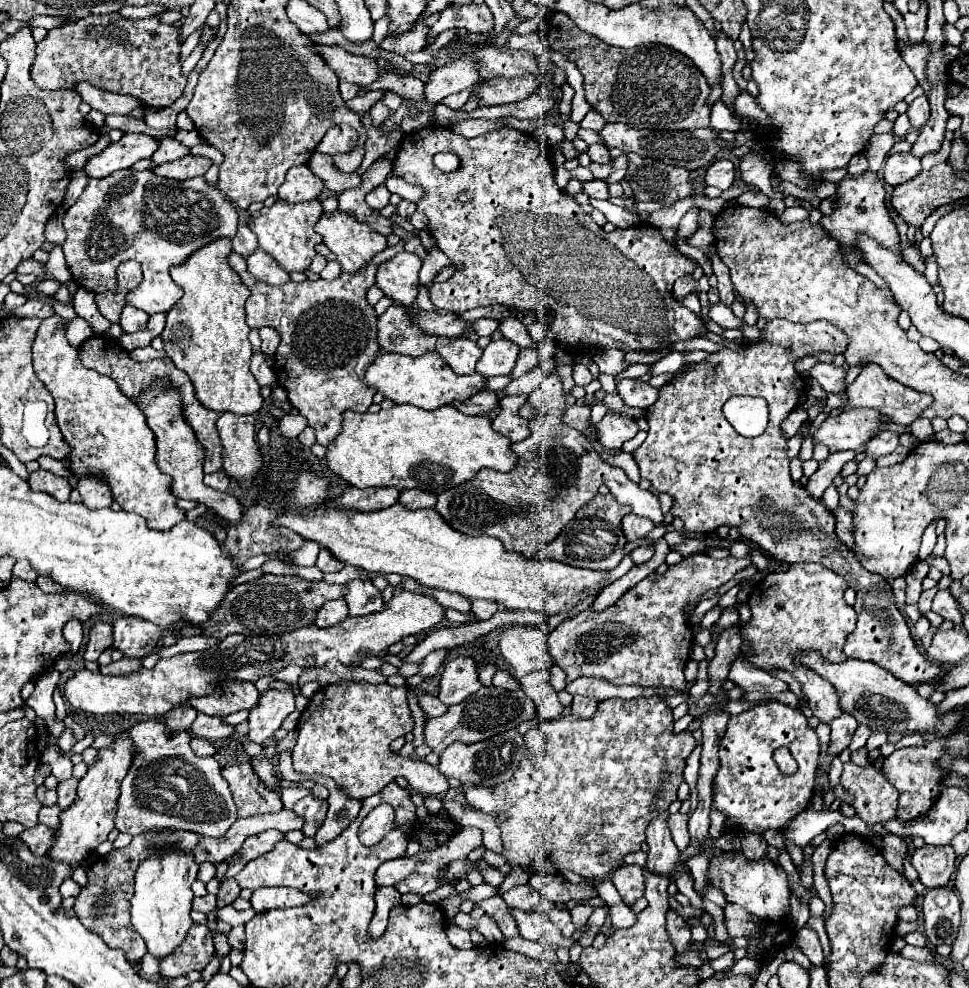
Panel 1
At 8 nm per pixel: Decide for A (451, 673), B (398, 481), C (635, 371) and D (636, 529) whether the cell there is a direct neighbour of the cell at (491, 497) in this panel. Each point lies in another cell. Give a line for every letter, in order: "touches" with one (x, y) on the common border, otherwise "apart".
A: apart
B: touches (486, 467)
C: apart
D: touches (644, 517)

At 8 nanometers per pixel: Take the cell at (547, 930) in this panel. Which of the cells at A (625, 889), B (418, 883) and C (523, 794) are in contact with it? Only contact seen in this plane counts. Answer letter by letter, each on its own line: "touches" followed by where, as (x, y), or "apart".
A: apart
B: apart
C: apart

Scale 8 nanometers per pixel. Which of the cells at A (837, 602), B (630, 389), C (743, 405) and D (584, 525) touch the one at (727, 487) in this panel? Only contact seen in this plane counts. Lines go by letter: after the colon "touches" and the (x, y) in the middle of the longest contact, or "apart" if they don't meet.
A: touches (825, 566)
B: touches (654, 400)
C: touches (733, 426)
D: apart

